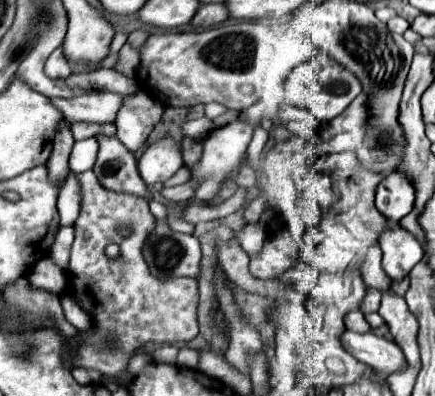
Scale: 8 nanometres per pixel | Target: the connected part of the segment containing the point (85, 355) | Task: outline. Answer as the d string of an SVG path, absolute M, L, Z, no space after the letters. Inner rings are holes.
M84 171L78 175L78 181L82 185L82 209L80 215L74 223L76 229L76 239L72 243L70 251L70 263L66 269L66 275L70 279L70 291L58 293L58 297L70 295L90 317L90 329L88 337L70 353L66 353L66 361L72 367L84 367L84 369L96 369L104 375L122 375L128 361L130 353L138 347L144 347L146 343L186 343L198 335L198 321L196 321L196 305L198 305L198 283L196 279L158 279L150 275L150 269L144 263L142 257L142 245L148 239L148 235L154 229L154 215L148 209L148 201L130 195L130 193L118 193L102 187L94 171ZM120 227L130 227L130 235L120 235ZM110 243L120 245L120 255L116 259L106 257L104 249ZM114 335L114 341L118 341L118 347L114 349L98 349L98 345L108 337Z

